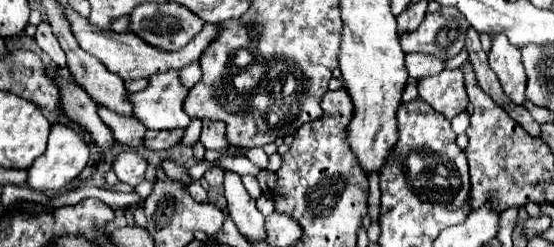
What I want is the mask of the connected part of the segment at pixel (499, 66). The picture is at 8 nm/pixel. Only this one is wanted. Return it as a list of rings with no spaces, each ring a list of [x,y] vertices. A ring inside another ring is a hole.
[[[492,36],[492,50],[488,52],[490,68],[496,72],[500,86],[504,94],[514,102],[514,104],[524,104],[526,96],[526,76],[524,76],[524,66],[520,60],[520,50],[516,46],[510,46],[506,38]]]

